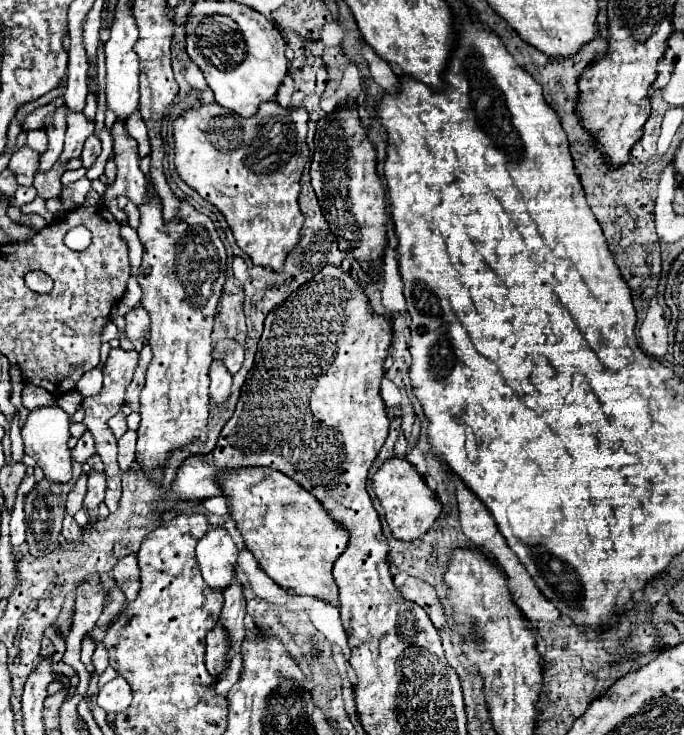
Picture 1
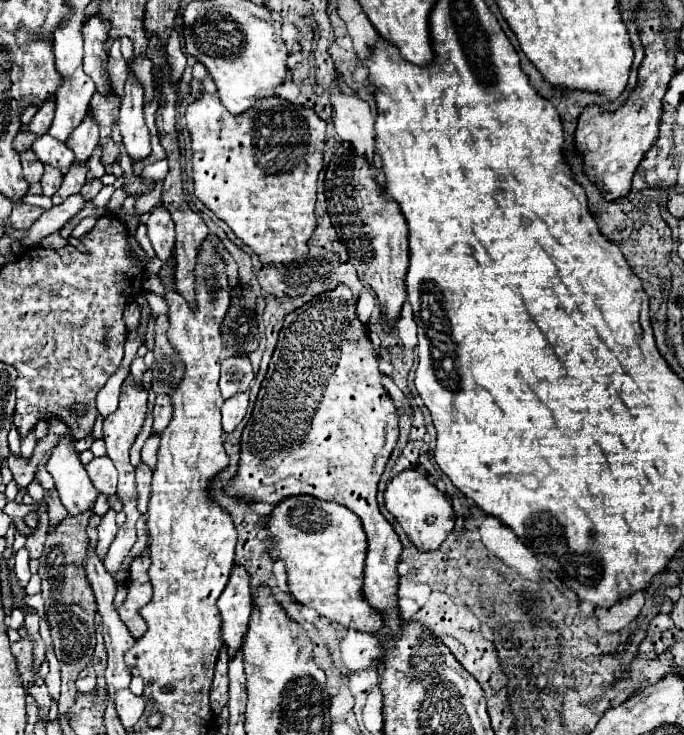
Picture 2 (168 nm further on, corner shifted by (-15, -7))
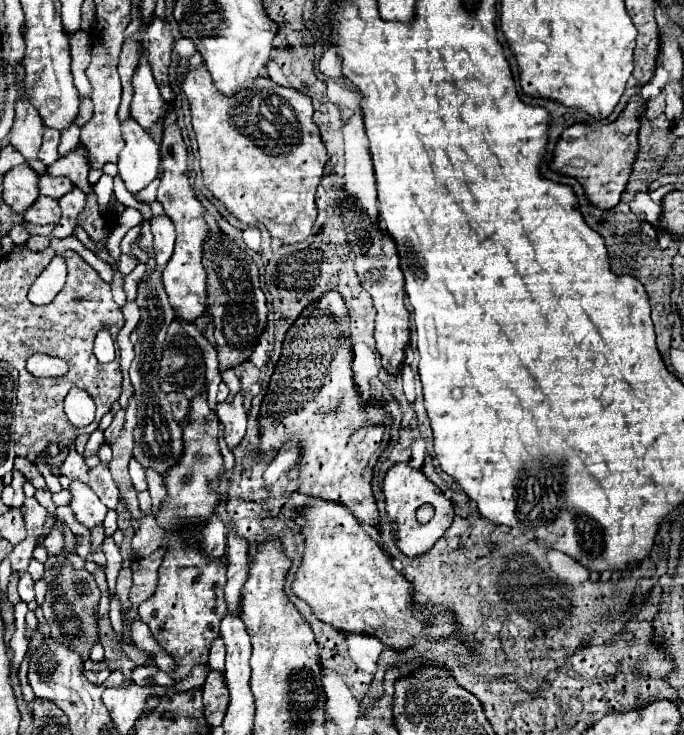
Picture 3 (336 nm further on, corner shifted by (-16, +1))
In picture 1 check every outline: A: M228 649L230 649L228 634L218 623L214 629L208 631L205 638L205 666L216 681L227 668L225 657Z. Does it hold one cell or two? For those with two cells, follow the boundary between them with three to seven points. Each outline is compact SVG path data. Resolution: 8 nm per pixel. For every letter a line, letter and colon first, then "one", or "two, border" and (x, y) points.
A: one

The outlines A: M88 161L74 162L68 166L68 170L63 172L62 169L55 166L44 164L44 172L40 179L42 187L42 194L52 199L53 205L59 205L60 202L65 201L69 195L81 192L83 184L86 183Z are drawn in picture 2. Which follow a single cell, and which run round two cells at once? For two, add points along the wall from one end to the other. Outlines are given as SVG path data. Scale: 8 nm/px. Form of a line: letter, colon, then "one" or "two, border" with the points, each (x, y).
A: two, border (64, 172), (58, 187), (51, 197)

